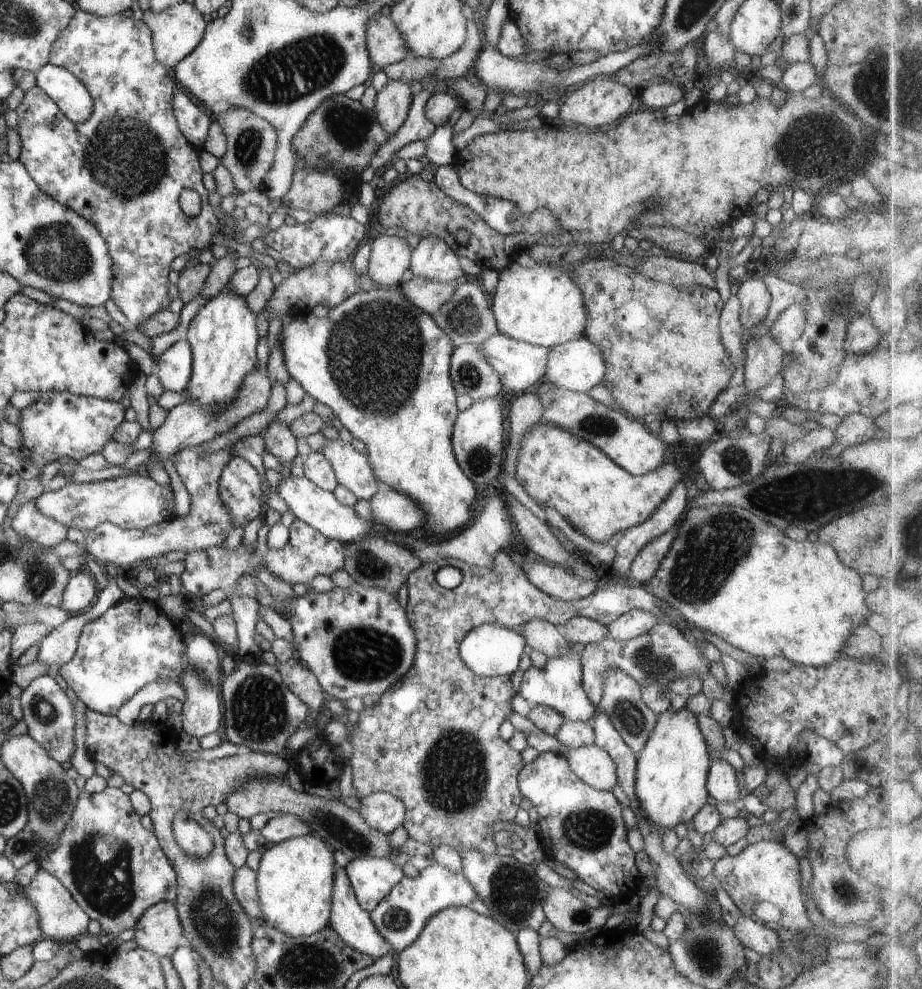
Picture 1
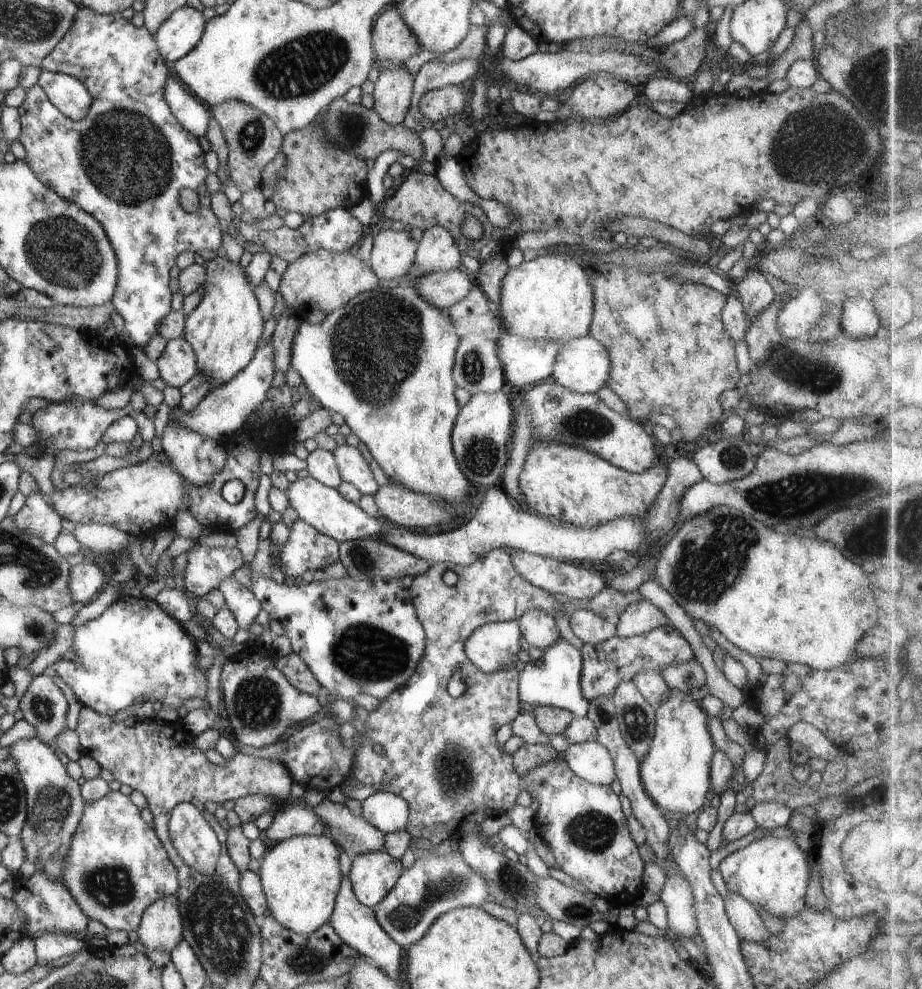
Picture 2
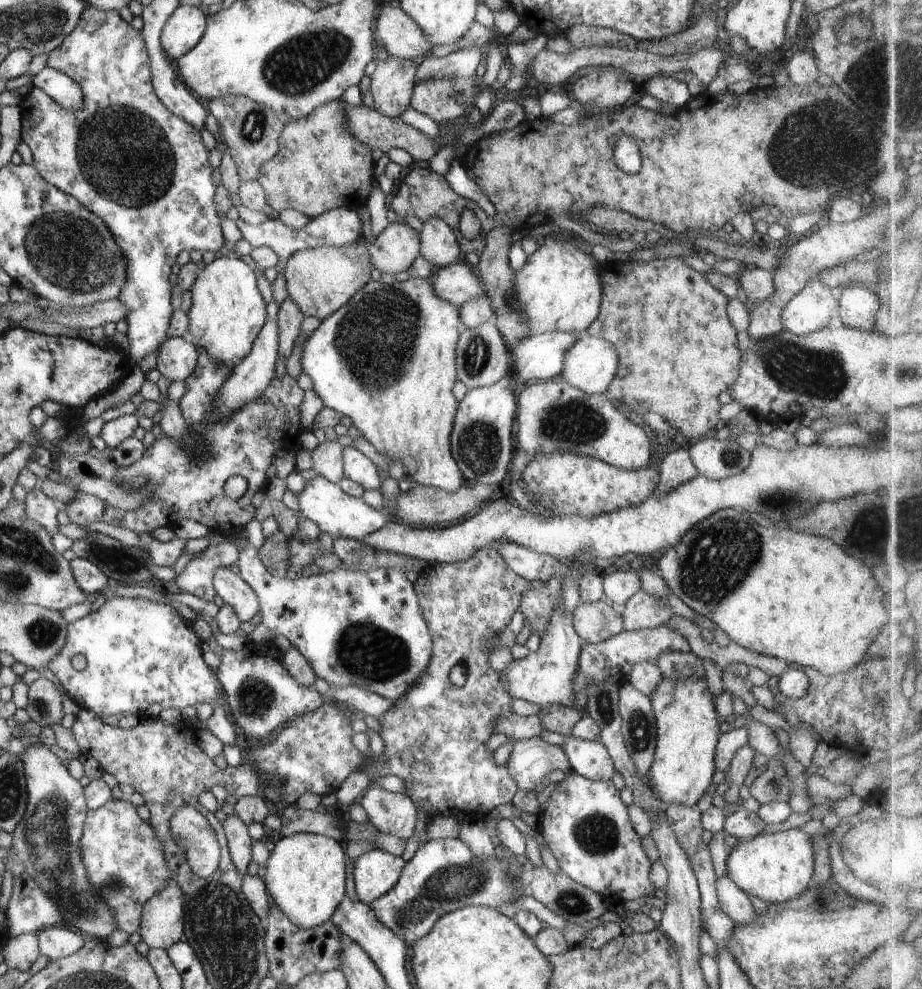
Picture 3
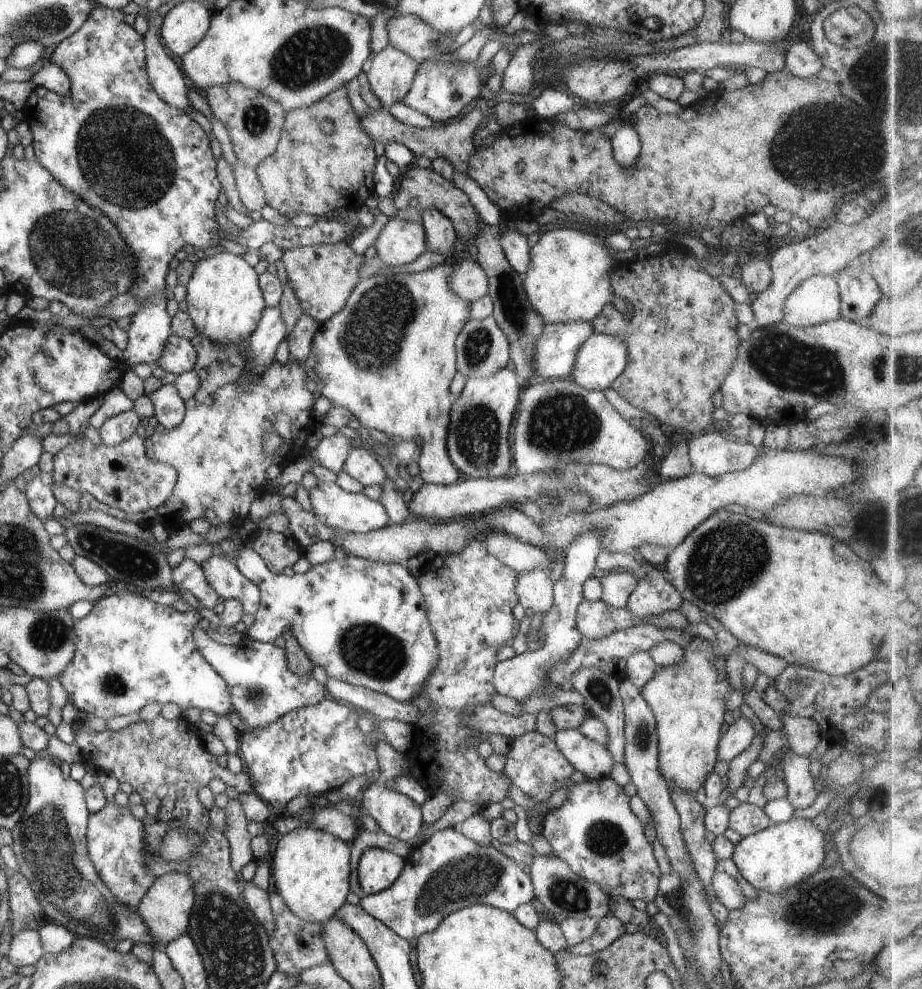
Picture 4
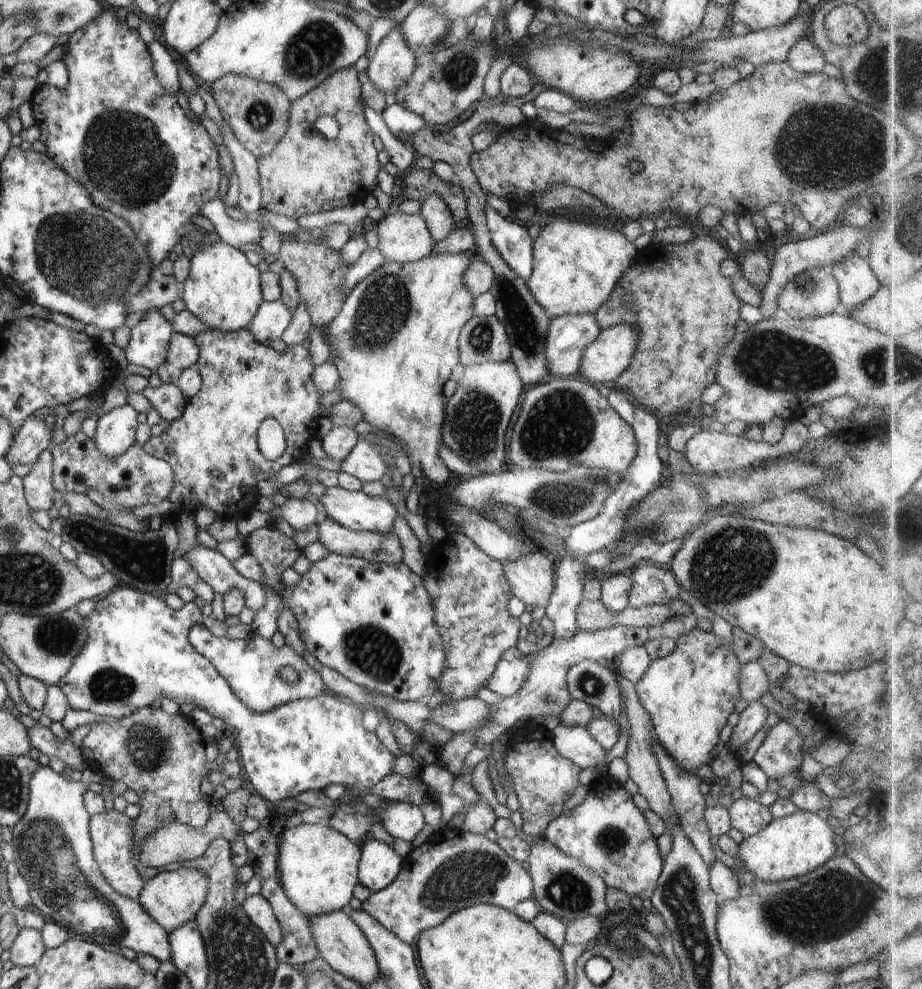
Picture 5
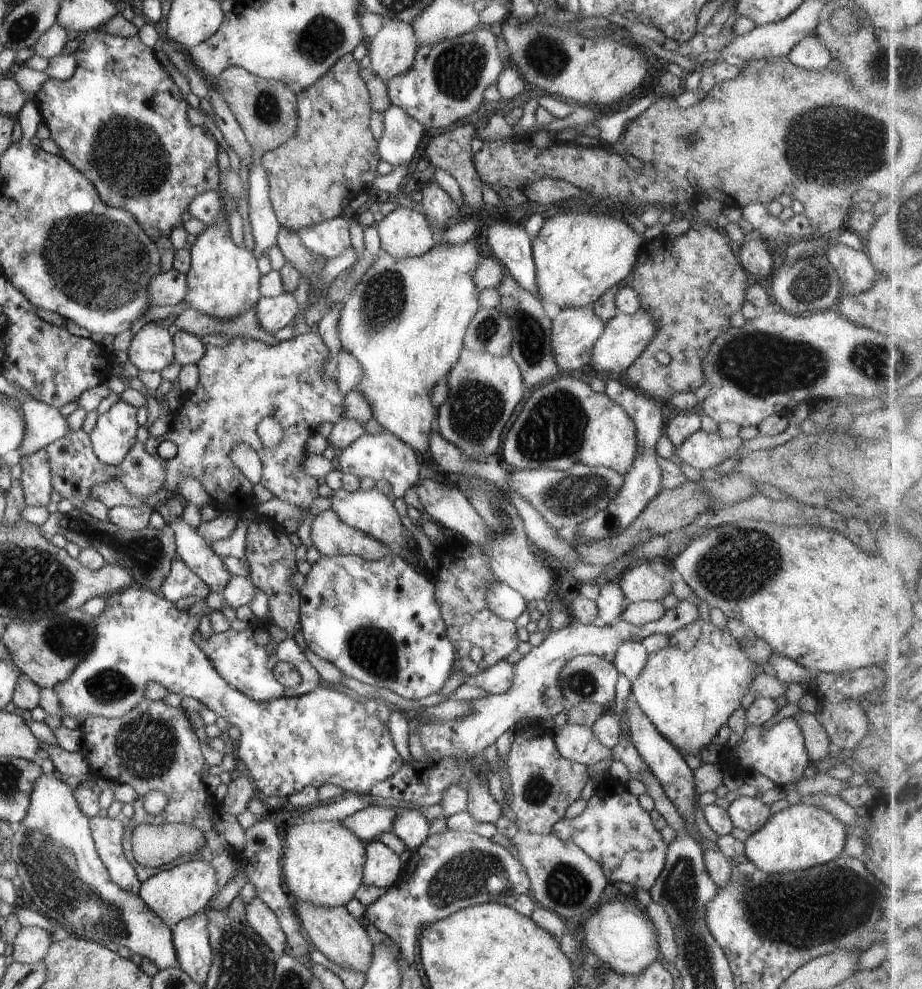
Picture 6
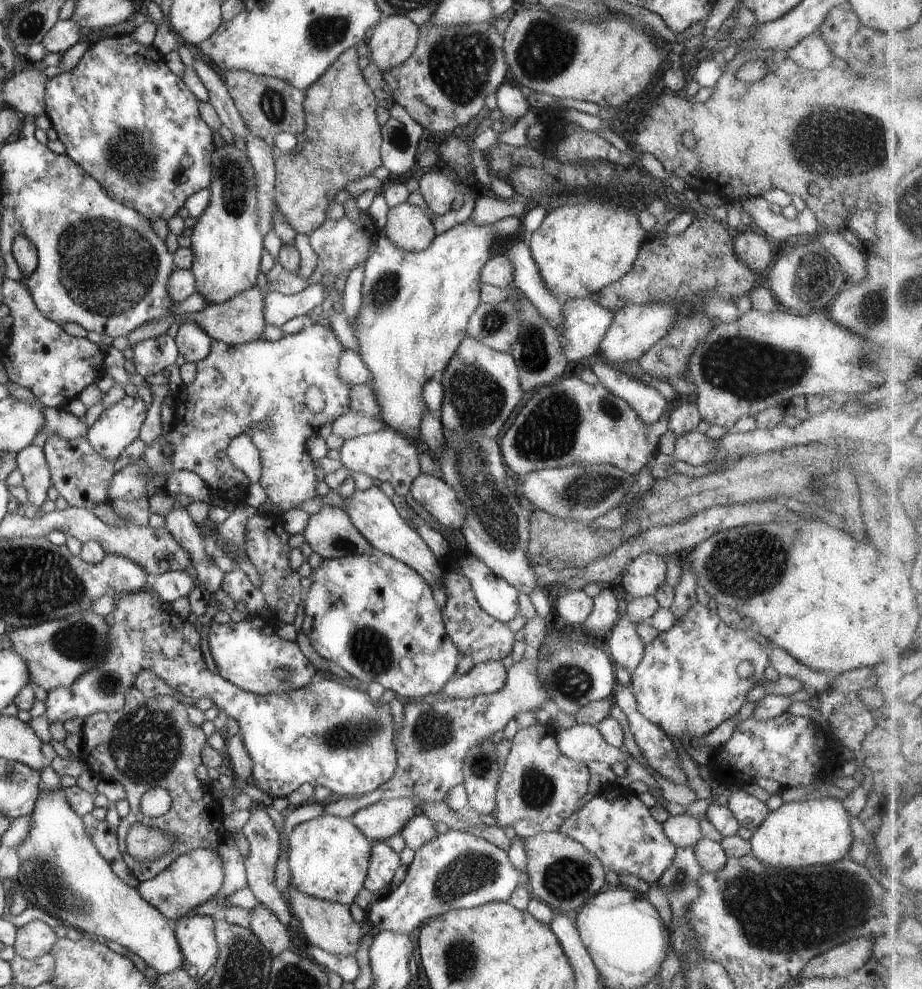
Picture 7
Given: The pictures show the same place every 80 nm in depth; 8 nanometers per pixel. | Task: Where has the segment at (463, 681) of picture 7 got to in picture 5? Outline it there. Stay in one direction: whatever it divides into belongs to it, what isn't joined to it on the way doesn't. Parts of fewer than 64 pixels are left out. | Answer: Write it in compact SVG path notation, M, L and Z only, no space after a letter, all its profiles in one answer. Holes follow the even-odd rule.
M530 655L515 660L500 660L486 687L502 697L514 696L526 682L530 670Z

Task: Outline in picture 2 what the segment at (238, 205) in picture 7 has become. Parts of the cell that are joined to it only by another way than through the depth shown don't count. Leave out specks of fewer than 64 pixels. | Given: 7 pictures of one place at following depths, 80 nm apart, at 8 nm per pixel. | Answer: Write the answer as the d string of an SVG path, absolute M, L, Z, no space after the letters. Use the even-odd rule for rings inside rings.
M208 257L203 295L198 307L187 316L183 332L194 348L198 369L212 380L212 390L230 382L254 358L264 332L264 314L260 314L254 286L248 282L244 267L228 257Z

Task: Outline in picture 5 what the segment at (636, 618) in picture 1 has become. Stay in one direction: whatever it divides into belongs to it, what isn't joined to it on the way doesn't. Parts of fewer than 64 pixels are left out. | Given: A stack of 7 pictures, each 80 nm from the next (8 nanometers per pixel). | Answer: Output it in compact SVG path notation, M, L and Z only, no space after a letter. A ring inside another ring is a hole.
M638 561L629 571L632 588L628 594L629 606L670 605L679 598L680 586L667 565Z

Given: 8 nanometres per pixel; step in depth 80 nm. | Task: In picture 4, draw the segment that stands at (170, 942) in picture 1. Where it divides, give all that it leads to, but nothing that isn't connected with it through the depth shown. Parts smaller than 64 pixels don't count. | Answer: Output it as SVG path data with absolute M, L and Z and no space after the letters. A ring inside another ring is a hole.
M164 873L158 875L152 882L152 886L144 892L144 897L138 904L138 916L144 918L144 924L148 926L150 934L156 936L160 946L165 948L168 942L176 940L178 936L188 932L194 902L196 902L196 886L194 886L192 878L188 878L188 874Z

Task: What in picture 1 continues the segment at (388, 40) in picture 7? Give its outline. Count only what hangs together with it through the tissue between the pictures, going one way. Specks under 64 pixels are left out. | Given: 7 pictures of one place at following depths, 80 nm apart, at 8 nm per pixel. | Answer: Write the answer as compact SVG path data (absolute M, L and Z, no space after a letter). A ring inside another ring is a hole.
M392 78L377 93L376 103L370 113L384 130L388 130L390 137L400 130L408 117L412 98L411 85Z

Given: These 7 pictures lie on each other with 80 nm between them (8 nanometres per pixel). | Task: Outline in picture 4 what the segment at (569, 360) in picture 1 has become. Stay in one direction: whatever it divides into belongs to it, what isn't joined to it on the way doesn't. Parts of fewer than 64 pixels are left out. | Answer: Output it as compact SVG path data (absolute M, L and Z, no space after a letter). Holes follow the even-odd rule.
M592 334L578 350L569 379L587 390L611 387L628 364L628 346L622 340L614 334Z

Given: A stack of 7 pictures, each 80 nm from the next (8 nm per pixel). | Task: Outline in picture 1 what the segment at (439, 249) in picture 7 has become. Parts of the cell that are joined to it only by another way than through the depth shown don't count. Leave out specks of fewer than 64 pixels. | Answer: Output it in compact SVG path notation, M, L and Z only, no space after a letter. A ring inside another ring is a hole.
M377 286L366 292L356 292L352 296L348 296L344 302L340 302L338 306L330 309L324 318L316 318L312 311L308 314L291 315L288 314L282 319L282 352L284 352L284 364L286 370L290 374L290 378L294 378L302 389L312 396L316 401L328 406L332 412L338 416L338 420L342 426L353 438L360 440L366 445L366 455L368 456L371 468L374 470L376 479L382 480L383 485L390 486L398 492L406 494L408 498L412 498L420 510L426 516L426 535L431 537L440 537L448 535L449 532L458 530L463 524L466 524L472 516L470 506L474 505L476 498L476 488L470 481L470 478L460 469L458 462L453 454L451 435L453 427L458 417L459 410L456 405L457 393L454 390L452 380L450 379L450 362L454 352L454 344L450 340L450 336L438 326L437 321L433 316L422 312L420 308L416 308L402 292L400 286L388 287Z

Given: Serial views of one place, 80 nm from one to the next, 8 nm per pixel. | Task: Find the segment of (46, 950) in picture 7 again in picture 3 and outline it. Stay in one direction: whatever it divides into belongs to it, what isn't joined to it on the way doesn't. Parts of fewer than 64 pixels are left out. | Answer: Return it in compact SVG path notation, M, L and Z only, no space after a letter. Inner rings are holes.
M28 932L12 937L3 950L4 962L10 969L27 971L40 956L38 936Z

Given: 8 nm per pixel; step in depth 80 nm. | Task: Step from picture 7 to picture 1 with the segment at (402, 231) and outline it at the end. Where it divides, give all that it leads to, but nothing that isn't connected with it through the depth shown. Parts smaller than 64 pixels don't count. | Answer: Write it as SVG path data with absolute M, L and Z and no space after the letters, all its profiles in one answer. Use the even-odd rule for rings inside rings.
M374 232L369 241L372 252L368 276L377 286L400 286L404 272L410 269L413 251L406 242L405 235L388 236Z

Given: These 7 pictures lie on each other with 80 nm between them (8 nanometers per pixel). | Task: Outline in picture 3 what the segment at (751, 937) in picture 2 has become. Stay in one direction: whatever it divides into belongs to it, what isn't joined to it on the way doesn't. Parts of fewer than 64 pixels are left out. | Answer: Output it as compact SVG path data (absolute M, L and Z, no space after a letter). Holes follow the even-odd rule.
M727 876L719 878L715 883L724 914L733 920L736 927L753 925L756 922L757 914L747 894Z

